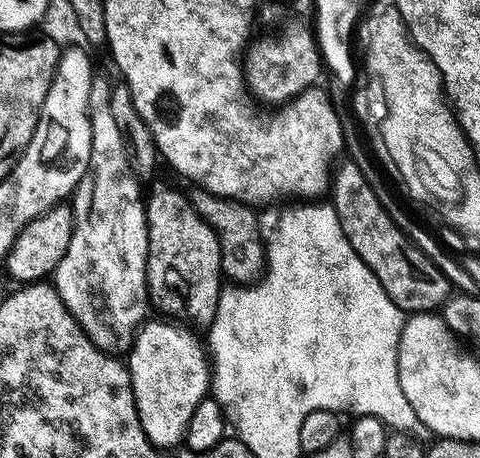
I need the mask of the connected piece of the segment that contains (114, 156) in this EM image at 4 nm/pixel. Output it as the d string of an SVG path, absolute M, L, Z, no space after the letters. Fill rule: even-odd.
M101 75L94 76L91 83L91 95L89 96L89 122L91 123L91 159L89 160L89 170L83 175L83 179L77 188L73 191L71 198L71 208L73 210L73 234L71 235L71 243L67 243L67 255L63 255L63 259L59 263L59 267L51 275L52 284L57 286L57 293L63 299L63 303L68 301L87 301L87 307L79 311L71 311L71 315L76 319L81 326L86 329L87 323L84 323L83 315L91 315L95 325L99 327L115 327L115 323L143 323L146 320L145 312L151 309L149 299L149 284L147 283L147 259L149 258L149 224L145 218L145 202L143 189L141 193L142 182L139 180L137 173L133 170L133 164L129 162L129 149L125 146L123 135L119 131L119 127L115 124L115 119L111 115L111 81Z

